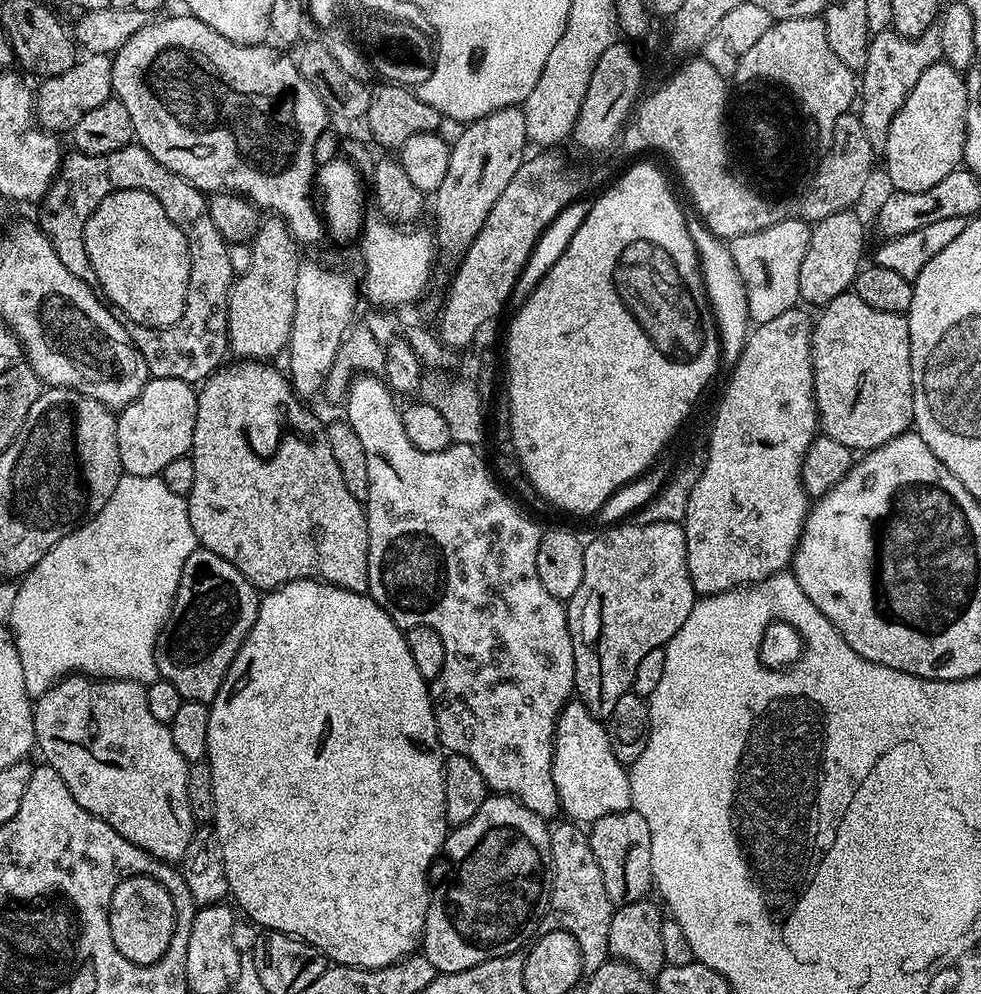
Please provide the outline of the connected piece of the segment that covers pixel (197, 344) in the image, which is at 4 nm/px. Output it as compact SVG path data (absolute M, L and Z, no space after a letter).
M138 142L127 144L122 150L102 155L82 155L77 152L70 153L61 161L61 168L57 176L48 188L47 194L40 202L40 217L38 223L47 234L51 246L62 266L87 284L93 283L93 275L90 258L87 257L84 244L85 223L89 220L95 208L106 196L122 189L140 189L154 195L162 204L163 210L169 215L182 234L189 242L190 252L190 276L189 288L186 290L185 308L181 317L166 328L147 328L145 325L129 323L127 325L128 336L136 344L137 350L148 367L149 377L152 378L178 378L185 380L187 384L199 385L208 379L217 368L225 363L225 356L229 353L228 347L228 295L232 289L234 273L231 268L230 254L228 253L229 242L225 240L214 224L214 219L209 212L209 201L205 193L194 187L186 178L174 174L154 154L150 154Z

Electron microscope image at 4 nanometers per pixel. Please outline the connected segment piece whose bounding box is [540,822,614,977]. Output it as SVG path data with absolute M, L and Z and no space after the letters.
M563 823L550 831L552 889L548 899L548 913L541 918L540 928L544 932L562 930L572 934L581 950L583 975L589 977L610 958L608 943L614 905L606 894L606 882L602 882L598 858L594 858L594 850L590 850L588 832L579 823Z

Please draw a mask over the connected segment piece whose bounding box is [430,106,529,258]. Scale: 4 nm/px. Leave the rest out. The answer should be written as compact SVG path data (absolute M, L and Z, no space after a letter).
M523 107L503 108L494 110L494 114L486 114L482 118L472 121L463 129L457 140L451 141L450 166L446 166L446 178L442 178L442 186L434 194L436 205L431 205L430 212L436 215L436 247L441 253L449 252L455 258L460 258L475 236L482 230L483 223L486 222L487 214L490 212L494 202L502 195L502 190L510 183L510 178L514 177L518 168L522 166L526 159L524 148L529 147L528 135L526 134L526 118Z

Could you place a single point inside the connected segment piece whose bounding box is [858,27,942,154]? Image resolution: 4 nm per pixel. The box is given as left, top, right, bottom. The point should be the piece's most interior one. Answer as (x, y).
(893, 63)

